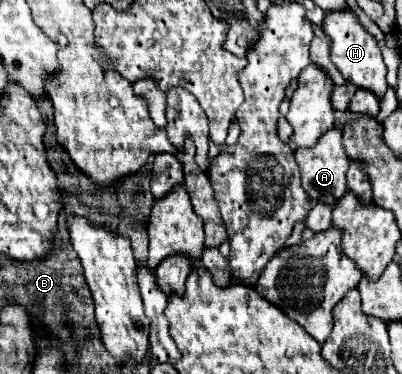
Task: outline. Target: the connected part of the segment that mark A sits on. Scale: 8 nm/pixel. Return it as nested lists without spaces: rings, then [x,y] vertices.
[[[337,128],[327,130],[315,148],[307,148],[303,152],[295,152],[295,160],[299,164],[301,172],[301,184],[313,202],[323,202],[323,204],[335,204],[345,192],[347,192],[347,182],[345,182],[345,172],[349,168],[347,156],[343,156],[343,136],[339,136]]]

